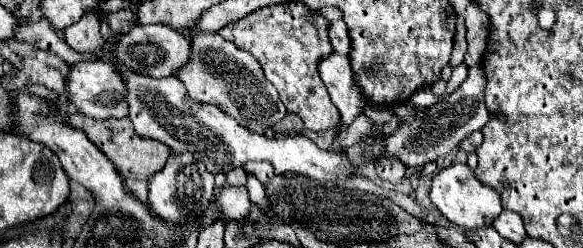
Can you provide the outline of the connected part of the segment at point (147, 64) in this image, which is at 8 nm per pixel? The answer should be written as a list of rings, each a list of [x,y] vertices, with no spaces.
[[[134,24],[130,32],[120,34],[120,38],[114,44],[112,56],[136,74],[144,74],[150,78],[166,78],[174,76],[176,68],[184,64],[184,60],[188,60],[188,52],[190,44],[184,34],[174,32],[164,24]]]

